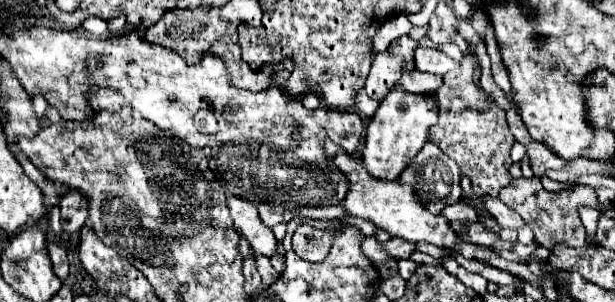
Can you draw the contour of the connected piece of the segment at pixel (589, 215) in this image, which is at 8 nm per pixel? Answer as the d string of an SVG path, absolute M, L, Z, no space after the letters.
M579 208L579 216L581 222L587 230L587 244L591 244L595 240L595 232L597 232L597 224L599 224L599 212L595 208Z

